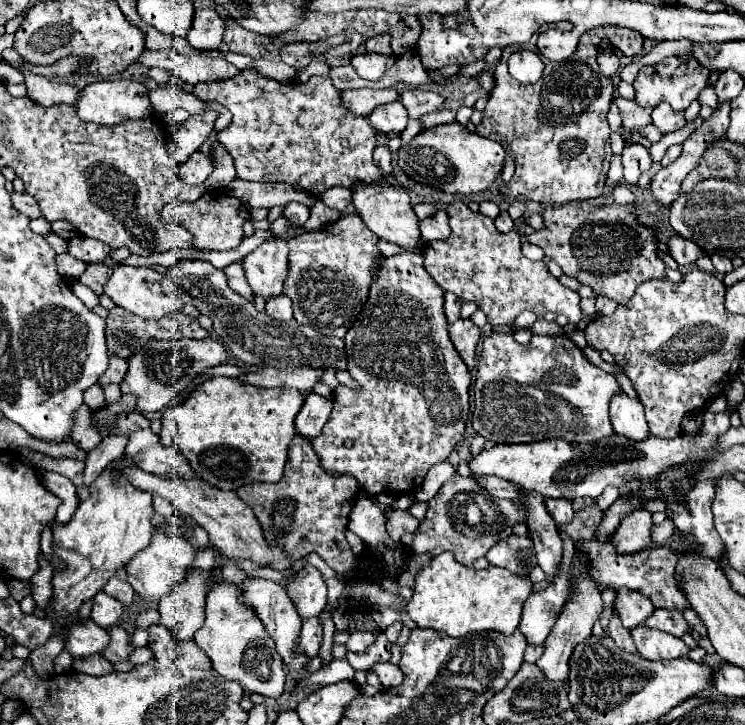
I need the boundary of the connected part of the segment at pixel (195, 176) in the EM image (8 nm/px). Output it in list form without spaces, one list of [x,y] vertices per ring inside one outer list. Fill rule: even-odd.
[[[194,152],[184,164],[180,164],[176,168],[176,172],[186,184],[196,186],[196,184],[202,184],[210,176],[212,160],[208,156],[204,156],[202,152]]]

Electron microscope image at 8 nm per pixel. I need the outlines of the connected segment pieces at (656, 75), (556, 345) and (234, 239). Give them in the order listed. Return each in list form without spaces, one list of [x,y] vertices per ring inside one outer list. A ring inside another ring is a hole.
[[[676,56],[666,58],[658,64],[650,64],[640,68],[636,80],[634,80],[634,90],[636,90],[636,104],[638,106],[648,106],[654,108],[660,102],[668,102],[674,112],[684,112],[694,100],[698,100],[700,92],[710,84],[710,70],[702,64],[698,64],[698,60],[694,60],[694,56],[690,56],[688,60],[680,60]]]
[[[492,332],[482,346],[478,374],[474,382],[476,410],[472,416],[474,430],[496,444],[522,444],[538,440],[566,442],[600,442],[614,434],[610,422],[610,400],[622,392],[612,374],[592,366],[582,350],[564,336],[532,336],[528,344],[518,344],[510,332]]]
[[[208,190],[202,198],[196,202],[182,202],[182,200],[170,200],[160,210],[162,218],[174,224],[184,226],[194,236],[194,248],[206,248],[206,250],[232,250],[236,248],[242,238],[242,226],[248,218],[248,208],[242,200],[232,198],[230,192],[220,190]],[[232,226],[232,230],[228,230]]]

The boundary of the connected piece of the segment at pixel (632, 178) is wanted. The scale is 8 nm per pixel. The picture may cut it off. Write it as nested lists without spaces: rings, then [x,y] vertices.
[[[630,144],[622,152],[622,164],[624,164],[624,180],[628,184],[638,184],[638,178],[642,172],[646,172],[652,164],[648,148],[642,144]]]

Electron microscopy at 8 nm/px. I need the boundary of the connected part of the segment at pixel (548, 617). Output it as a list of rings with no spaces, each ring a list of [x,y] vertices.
[[[560,572],[554,584],[548,584],[544,592],[534,592],[530,600],[526,600],[526,608],[522,610],[518,630],[526,636],[530,646],[542,644],[550,634],[556,616],[568,598],[568,588],[570,578],[566,572]]]

